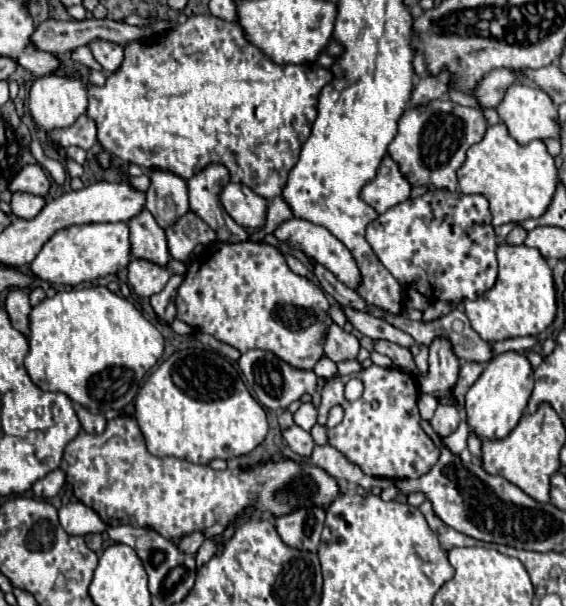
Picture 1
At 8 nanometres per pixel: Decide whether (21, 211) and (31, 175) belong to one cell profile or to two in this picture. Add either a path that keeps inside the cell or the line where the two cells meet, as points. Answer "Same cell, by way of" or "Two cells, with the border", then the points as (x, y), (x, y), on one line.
Two cells, with the border (10, 193), (27, 192), (28, 194), (34, 194), (34, 196), (41, 196), (42, 198), (47, 199)

